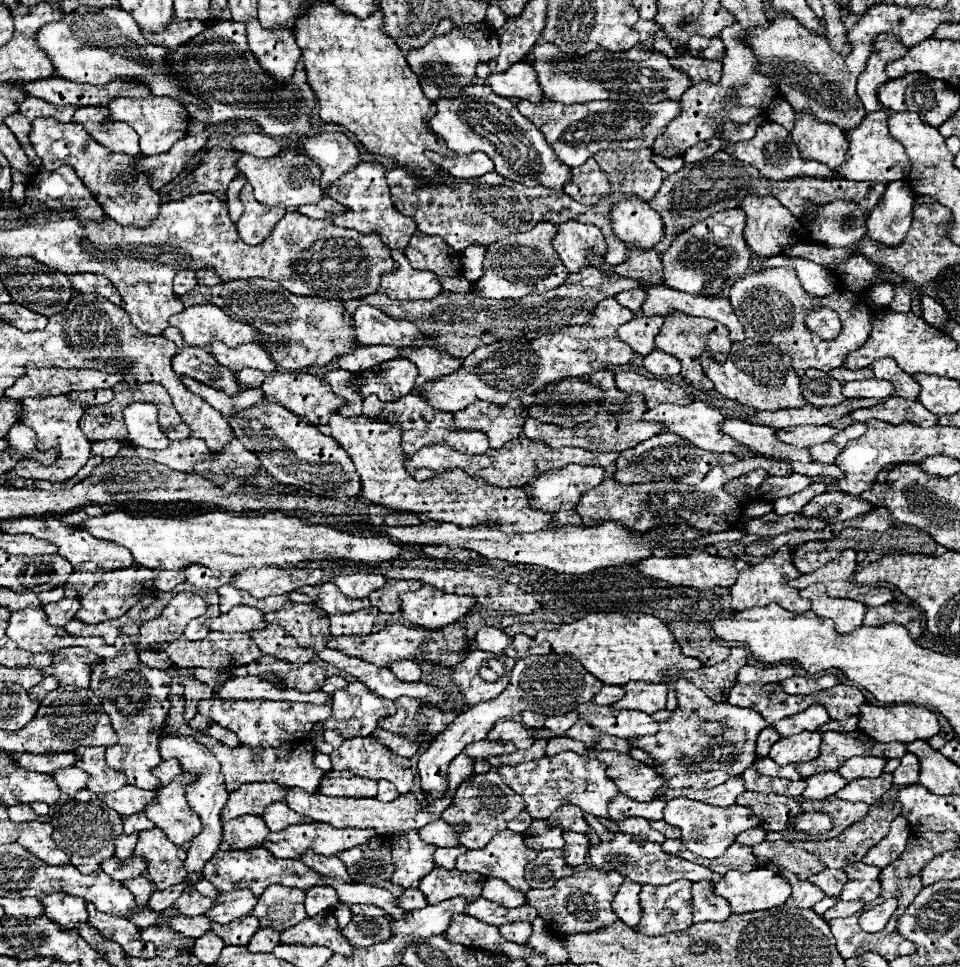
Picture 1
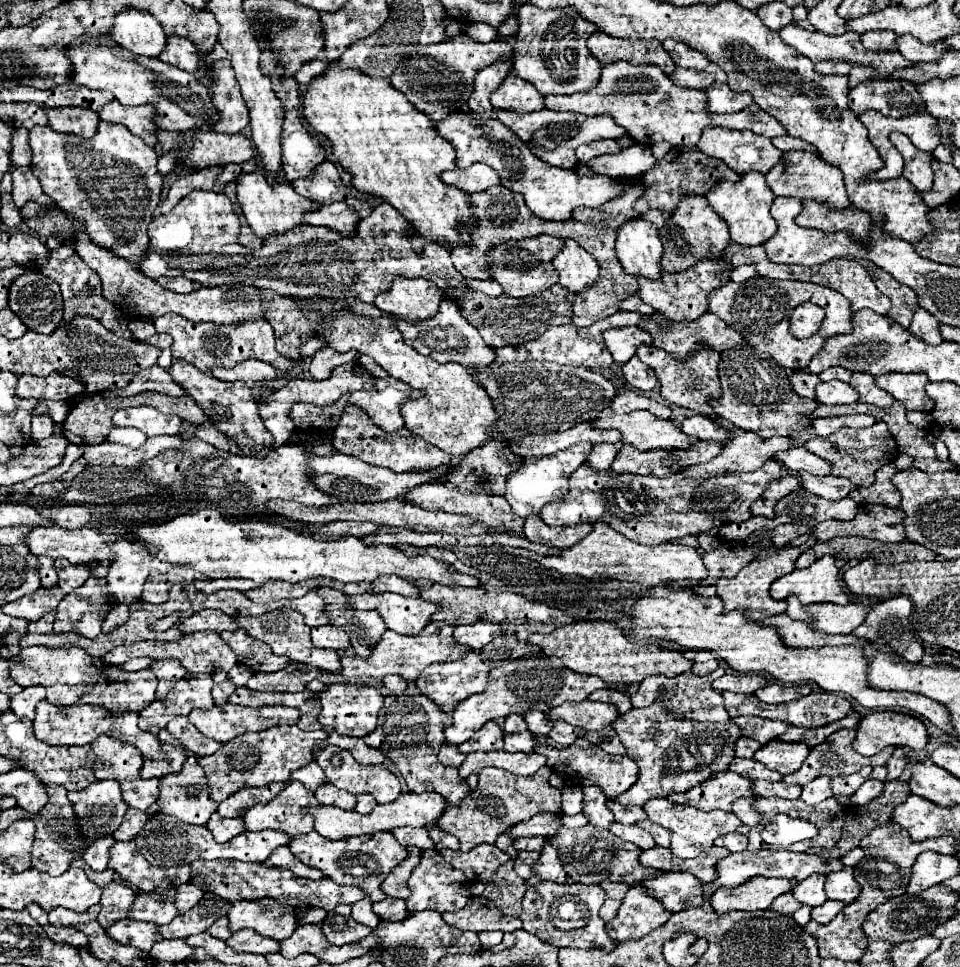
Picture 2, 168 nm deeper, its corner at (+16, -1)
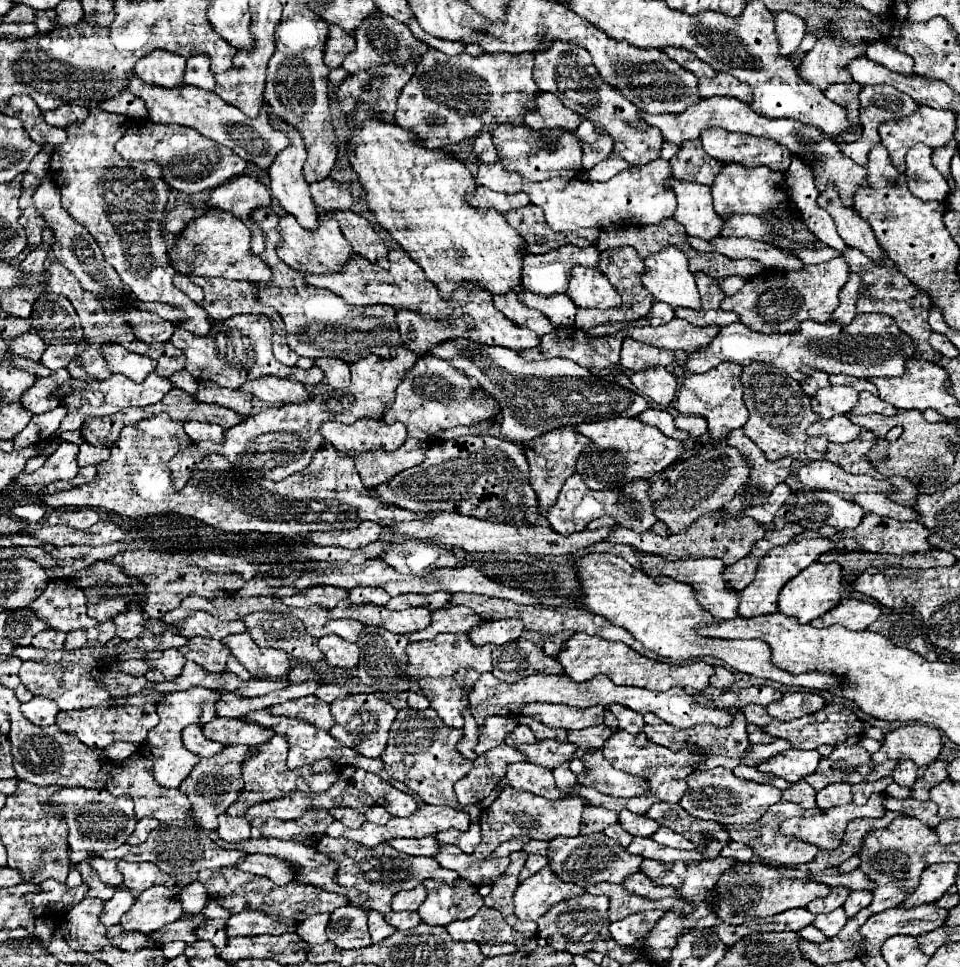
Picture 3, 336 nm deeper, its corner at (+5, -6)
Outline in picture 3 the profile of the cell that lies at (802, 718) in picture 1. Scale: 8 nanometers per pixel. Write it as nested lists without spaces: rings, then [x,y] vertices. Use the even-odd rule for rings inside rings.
[[[747,725],[747,733],[749,733],[749,741],[753,745],[757,745],[757,743],[771,743],[773,741],[767,733],[759,731],[759,727],[755,727],[755,725]]]

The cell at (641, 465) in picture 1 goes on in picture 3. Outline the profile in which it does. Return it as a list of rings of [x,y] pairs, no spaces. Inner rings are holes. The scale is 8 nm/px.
[[[725,363],[709,369],[703,375],[687,375],[673,403],[675,409],[679,413],[697,413],[701,417],[707,417],[710,437],[713,437],[713,441],[723,441],[731,429],[743,427],[743,423],[747,423],[747,417],[749,417],[747,415],[749,411],[741,397],[743,395],[743,383],[739,381],[741,373],[743,373],[743,367],[735,363]]]

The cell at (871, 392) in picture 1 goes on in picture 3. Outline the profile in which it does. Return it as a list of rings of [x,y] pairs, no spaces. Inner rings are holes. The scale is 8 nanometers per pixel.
[[[829,385],[819,389],[815,397],[811,397],[811,409],[821,419],[831,419],[833,415],[845,415],[857,403],[857,393],[851,387],[835,387]]]

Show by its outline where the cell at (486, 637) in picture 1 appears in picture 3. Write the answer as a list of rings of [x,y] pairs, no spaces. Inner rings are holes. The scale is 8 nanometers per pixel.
[[[501,619],[501,621],[487,621],[483,627],[475,627],[469,639],[475,645],[503,645],[507,641],[519,639],[523,633],[521,619]]]

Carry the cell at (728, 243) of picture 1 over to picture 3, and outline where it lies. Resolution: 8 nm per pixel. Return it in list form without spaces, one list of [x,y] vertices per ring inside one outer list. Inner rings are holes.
[[[669,175],[665,187],[671,189],[677,197],[675,221],[685,227],[687,235],[701,237],[701,239],[719,237],[723,219],[713,209],[711,191],[707,185],[679,181],[673,175]]]

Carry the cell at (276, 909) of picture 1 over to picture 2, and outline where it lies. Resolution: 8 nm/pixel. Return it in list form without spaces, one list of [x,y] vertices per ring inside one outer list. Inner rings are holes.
[[[260,898],[260,900],[240,900],[232,904],[232,910],[228,912],[228,920],[230,920],[230,930],[236,932],[242,928],[250,928],[256,930],[262,936],[274,938],[274,940],[284,940],[292,934],[292,930],[296,928],[296,914],[292,914],[294,908],[288,908],[280,902],[276,902],[274,898]]]

